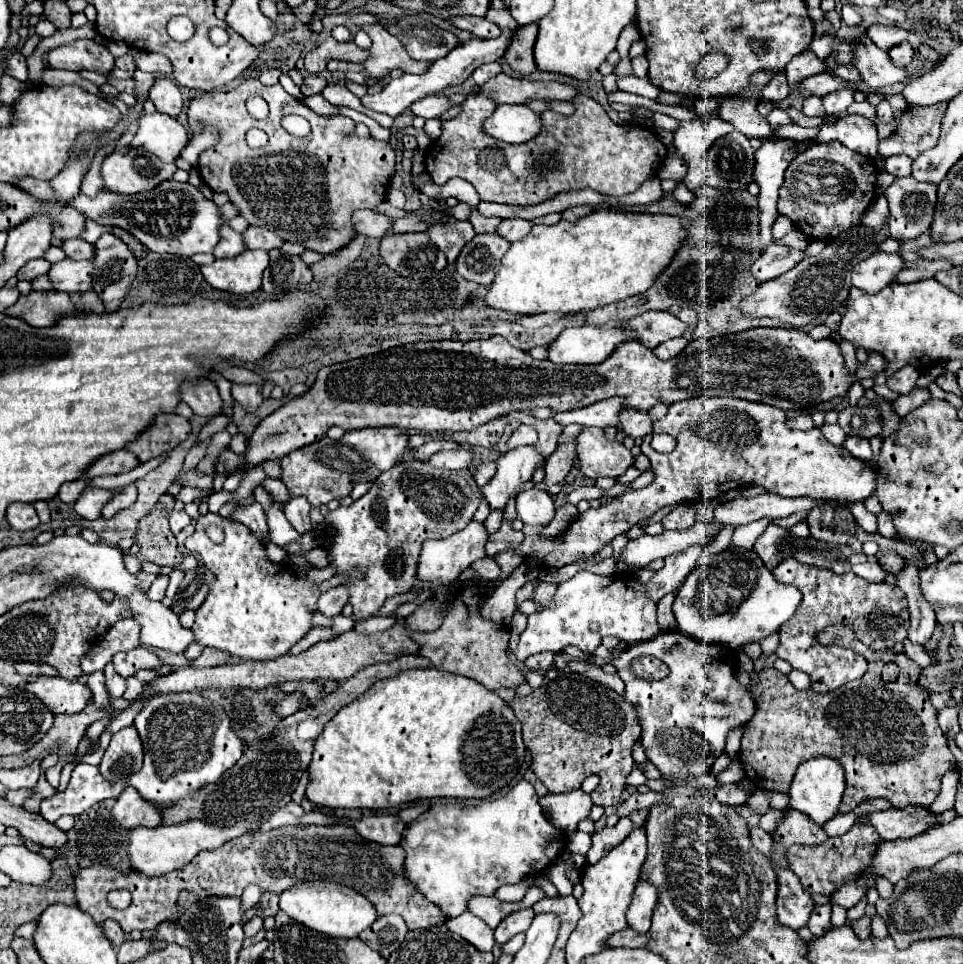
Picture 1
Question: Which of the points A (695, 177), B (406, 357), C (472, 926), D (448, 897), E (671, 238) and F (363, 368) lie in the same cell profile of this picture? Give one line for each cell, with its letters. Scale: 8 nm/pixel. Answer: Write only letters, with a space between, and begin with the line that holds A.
A
B F
C
D
E

